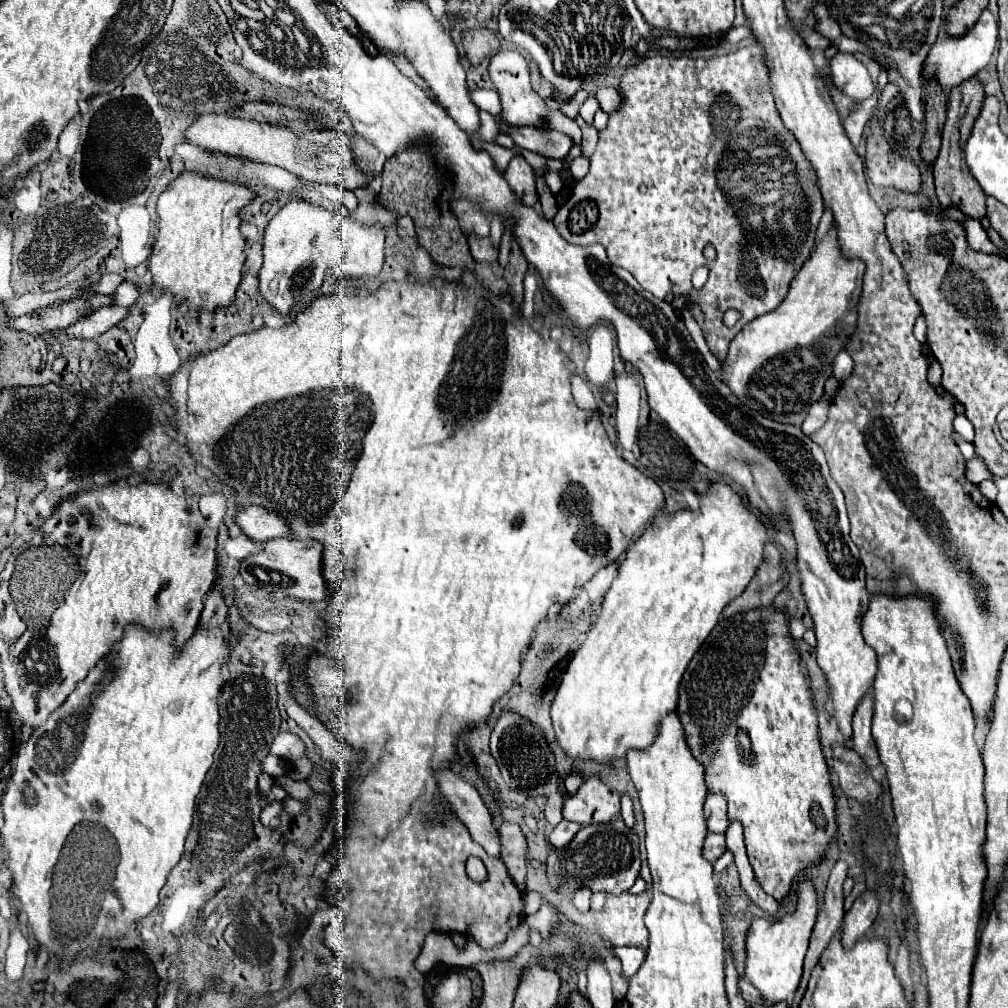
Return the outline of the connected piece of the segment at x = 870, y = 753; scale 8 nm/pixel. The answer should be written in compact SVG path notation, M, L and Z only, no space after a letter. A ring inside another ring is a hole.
M871 693L865 695L865 699L859 703L855 715L853 715L853 749L865 759L867 765L879 765L877 745L873 743L871 735L871 721L873 721L873 697Z

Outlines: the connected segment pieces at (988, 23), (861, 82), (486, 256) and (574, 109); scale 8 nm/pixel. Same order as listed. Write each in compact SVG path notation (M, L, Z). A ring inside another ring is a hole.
M989 9L983 11L981 19L977 21L977 25L961 39L953 39L953 37L945 37L943 41L935 43L929 51L929 57L927 57L927 63L925 63L925 69L923 69L923 85L935 77L939 81L939 85L943 87L945 93L951 91L951 87L963 83L965 79L977 75L991 59L991 53L997 45L997 19L993 17L993 13ZM953 57L959 57L957 61L953 61Z
M837 53L833 59L829 59L829 65L835 87L849 95L851 99L863 101L875 93L875 83L869 71L859 59L855 59L855 55Z
M469 233L469 247L475 261L485 261L485 263L497 261L497 247L493 245L491 237L477 237Z
M583 89L583 91L579 91L573 99L569 99L569 101L565 103L565 107L563 107L561 111L563 111L567 117L575 119L575 117L579 115L579 107L581 107L581 103L583 103L587 97L589 97L589 91L585 91L585 89Z

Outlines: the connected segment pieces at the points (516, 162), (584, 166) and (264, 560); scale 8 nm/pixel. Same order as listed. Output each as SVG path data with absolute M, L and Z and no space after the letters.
M515 155L511 159L511 163L507 165L503 177L509 183L509 187L513 189L513 193L521 199L521 203L525 203L529 207L535 205L535 201L537 201L535 173L533 173L531 165L521 155Z
M577 157L577 159L573 159L571 165L569 165L569 171L571 171L571 175L575 177L575 181L583 179L583 177L587 175L587 171L589 171L589 159L587 159L587 157Z
M271 539L265 543L265 551L241 561L241 577L247 583L265 587L271 593L285 591L293 599L305 599L319 603L329 599L329 587L323 577L323 545L315 539Z

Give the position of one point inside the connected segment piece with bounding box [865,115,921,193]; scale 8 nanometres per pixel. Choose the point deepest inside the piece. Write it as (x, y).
(884, 167)

